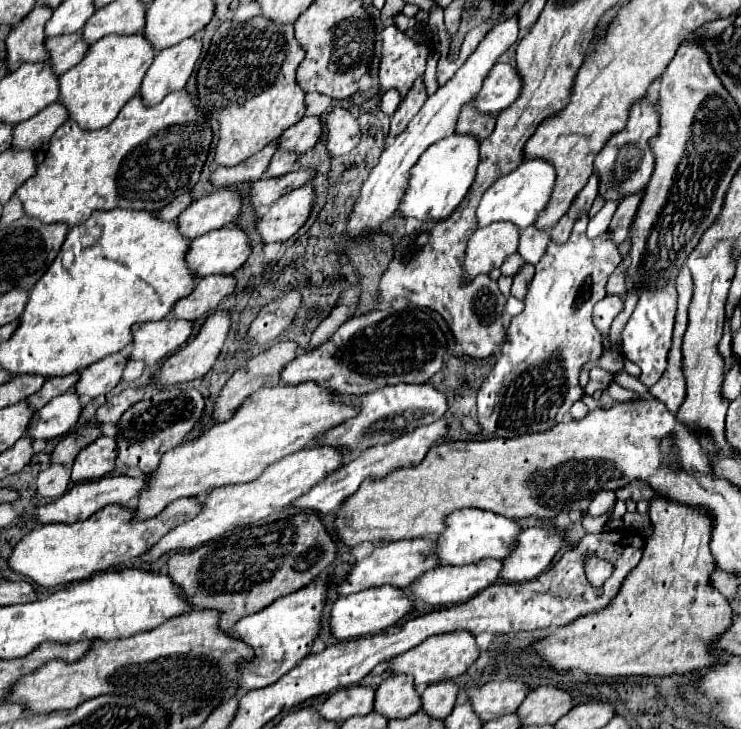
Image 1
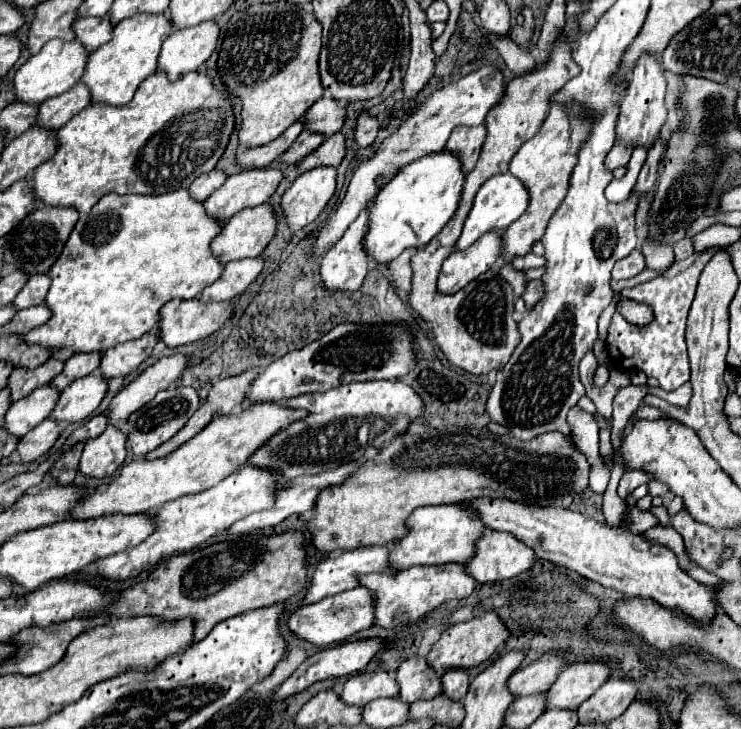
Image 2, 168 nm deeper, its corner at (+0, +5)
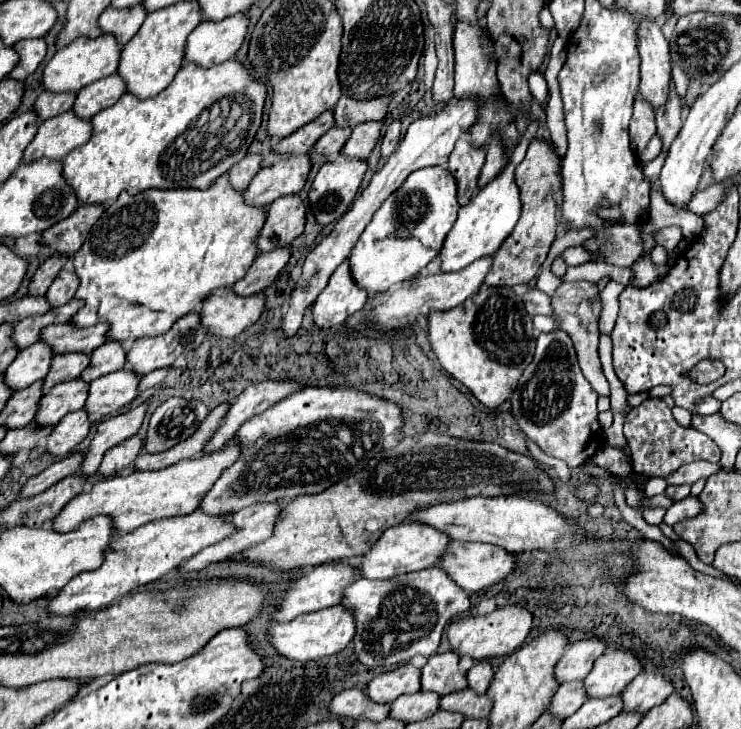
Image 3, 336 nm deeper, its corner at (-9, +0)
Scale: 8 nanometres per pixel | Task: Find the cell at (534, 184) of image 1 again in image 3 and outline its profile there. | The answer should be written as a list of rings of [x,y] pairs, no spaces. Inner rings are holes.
[[[533,121],[529,125],[527,133],[525,133],[525,135],[529,135],[529,139],[521,137],[519,144],[511,151],[512,153],[508,157],[507,167],[493,181],[489,181],[469,201],[469,205],[465,205],[465,207],[459,209],[459,217],[457,217],[451,233],[447,235],[447,241],[443,243],[443,249],[439,253],[439,257],[441,257],[441,271],[443,273],[447,273],[447,271],[459,271],[459,269],[467,267],[469,263],[473,263],[473,261],[477,261],[481,257],[493,255],[501,247],[501,243],[505,241],[505,237],[517,225],[519,215],[521,215],[521,201],[519,201],[519,191],[517,191],[517,185],[515,185],[514,172],[517,165],[525,158],[531,137],[533,137],[535,131],[537,131],[537,123]]]

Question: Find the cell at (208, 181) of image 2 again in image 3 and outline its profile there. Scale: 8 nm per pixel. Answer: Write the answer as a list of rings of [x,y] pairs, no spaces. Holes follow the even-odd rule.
[[[247,155],[245,159],[241,159],[237,165],[233,165],[231,169],[229,169],[229,177],[231,177],[231,183],[233,183],[233,187],[237,189],[245,189],[249,183],[251,183],[251,179],[255,177],[255,173],[261,169],[261,161],[263,161],[263,157],[261,155]]]

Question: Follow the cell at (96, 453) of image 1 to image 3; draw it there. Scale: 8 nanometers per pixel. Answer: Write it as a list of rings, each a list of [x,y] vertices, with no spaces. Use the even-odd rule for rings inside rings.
[[[135,435],[119,445],[115,445],[113,449],[109,449],[103,457],[103,463],[99,467],[99,473],[105,475],[105,477],[111,477],[111,475],[117,475],[123,467],[129,467],[133,463],[133,459],[139,455],[141,451],[141,437]]]

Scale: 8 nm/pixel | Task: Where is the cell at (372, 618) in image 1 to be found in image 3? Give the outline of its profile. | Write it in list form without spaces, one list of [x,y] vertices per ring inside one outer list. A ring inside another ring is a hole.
[[[335,605],[315,613],[303,613],[289,623],[275,623],[275,625],[271,623],[267,639],[281,657],[287,657],[291,661],[313,661],[343,651],[345,645],[353,639],[353,635],[355,635],[353,615],[341,605]]]

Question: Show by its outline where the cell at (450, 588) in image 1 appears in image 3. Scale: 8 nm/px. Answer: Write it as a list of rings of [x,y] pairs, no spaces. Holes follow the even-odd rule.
[[[429,567],[393,579],[357,579],[351,583],[341,605],[355,617],[355,657],[365,667],[391,667],[413,659],[415,655],[431,657],[437,653],[443,629],[451,617],[469,611],[467,593],[455,585],[441,569]]]

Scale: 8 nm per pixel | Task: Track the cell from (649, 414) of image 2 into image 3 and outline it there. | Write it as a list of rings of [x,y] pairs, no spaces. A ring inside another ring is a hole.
[[[647,399],[639,407],[633,407],[633,411],[625,417],[625,437],[631,447],[633,457],[633,469],[647,477],[667,477],[673,471],[677,471],[683,463],[691,461],[711,461],[717,463],[721,457],[719,447],[703,433],[695,431],[693,427],[685,429],[681,427],[673,415],[671,409],[665,405],[663,399]]]

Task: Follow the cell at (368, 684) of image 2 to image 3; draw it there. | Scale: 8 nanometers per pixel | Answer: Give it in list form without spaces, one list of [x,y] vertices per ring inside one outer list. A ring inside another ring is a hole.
[[[411,663],[399,665],[395,671],[377,675],[369,687],[367,687],[367,695],[375,701],[375,703],[391,703],[395,701],[399,695],[405,693],[415,693],[421,689],[419,685],[419,673],[421,669],[413,667]]]

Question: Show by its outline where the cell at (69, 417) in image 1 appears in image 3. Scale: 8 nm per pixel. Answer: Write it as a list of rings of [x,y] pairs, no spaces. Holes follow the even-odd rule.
[[[123,367],[111,375],[91,381],[85,411],[89,415],[109,415],[137,397],[141,377],[133,369]]]

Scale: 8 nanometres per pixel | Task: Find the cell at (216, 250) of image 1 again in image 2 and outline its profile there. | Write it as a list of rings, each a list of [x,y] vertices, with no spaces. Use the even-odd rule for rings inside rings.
[[[268,204],[256,208],[244,208],[220,228],[220,234],[212,240],[212,254],[224,266],[232,260],[256,258],[276,234],[274,212]]]

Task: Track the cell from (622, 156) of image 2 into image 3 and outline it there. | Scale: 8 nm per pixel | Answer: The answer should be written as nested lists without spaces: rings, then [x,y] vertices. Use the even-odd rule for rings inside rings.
[[[639,93],[633,103],[633,117],[631,117],[631,145],[635,153],[641,153],[641,149],[649,143],[649,139],[655,135],[655,113],[647,101],[639,101]]]

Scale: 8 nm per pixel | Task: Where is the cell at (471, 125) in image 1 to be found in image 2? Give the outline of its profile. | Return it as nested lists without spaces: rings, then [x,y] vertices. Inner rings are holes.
[[[458,126],[454,128],[446,148],[452,152],[458,152],[462,156],[462,164],[464,164],[464,172],[470,172],[480,156],[480,148],[484,144],[486,138],[486,126]]]

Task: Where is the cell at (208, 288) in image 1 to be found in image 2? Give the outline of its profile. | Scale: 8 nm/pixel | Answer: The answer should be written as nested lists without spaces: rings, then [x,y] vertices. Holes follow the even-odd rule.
[[[246,258],[238,262],[228,262],[222,270],[222,276],[214,284],[210,284],[206,290],[202,290],[198,300],[230,302],[254,282],[254,278],[260,274],[262,268],[264,268],[262,258]]]

